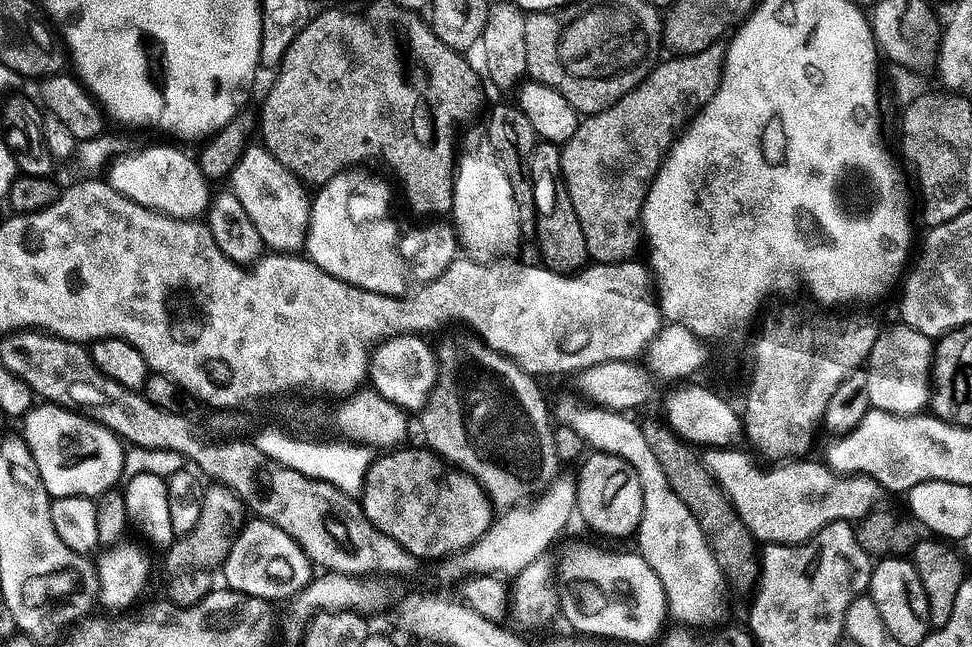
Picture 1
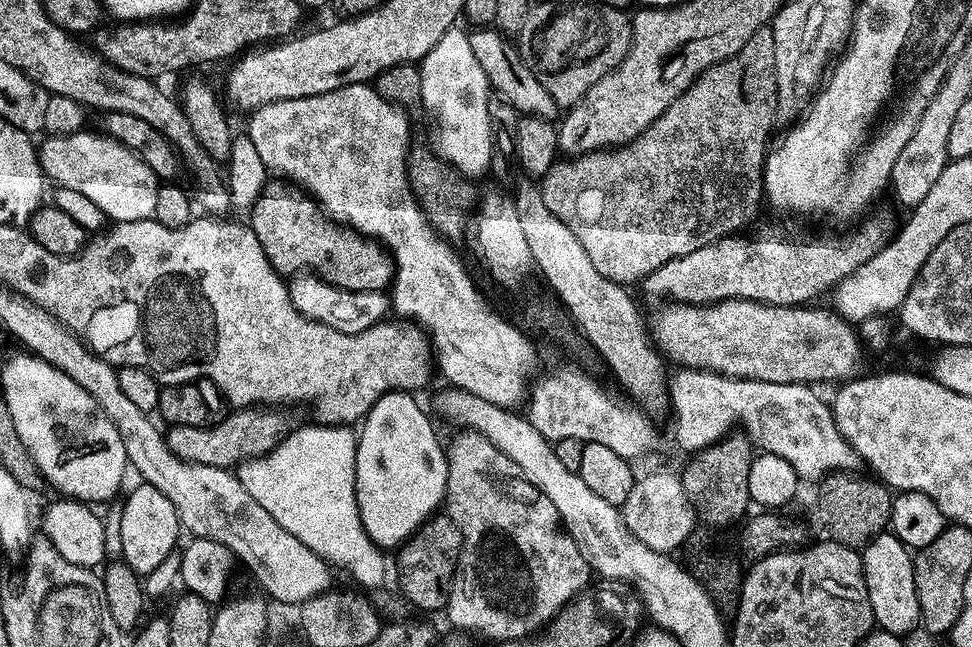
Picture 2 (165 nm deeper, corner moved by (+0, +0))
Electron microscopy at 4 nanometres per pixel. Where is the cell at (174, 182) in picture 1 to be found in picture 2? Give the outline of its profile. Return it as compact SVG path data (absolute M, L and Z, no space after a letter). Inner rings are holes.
M83 130L74 136L45 139L44 148L42 144L38 152L45 177L51 183L53 180L53 185L78 190L78 194L90 198L109 221L125 224L153 219L162 187L160 177L117 140L109 140L103 134L91 136L88 132Z

